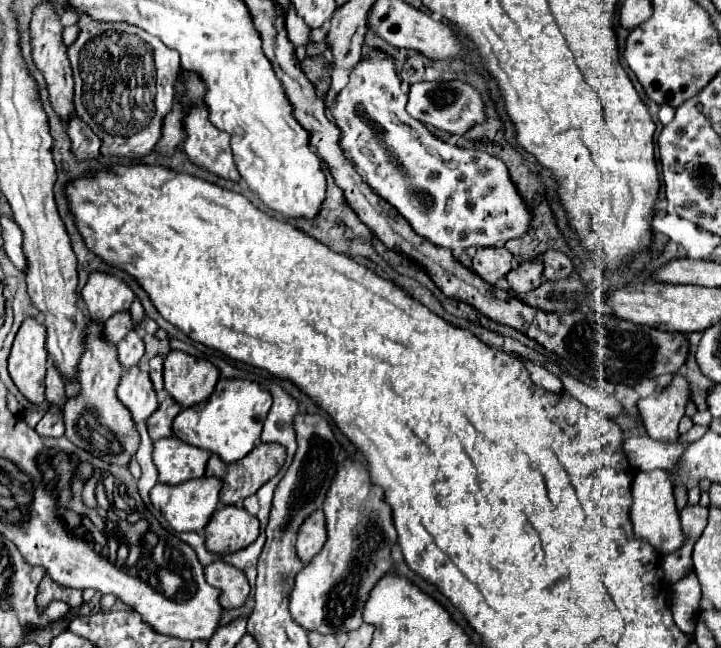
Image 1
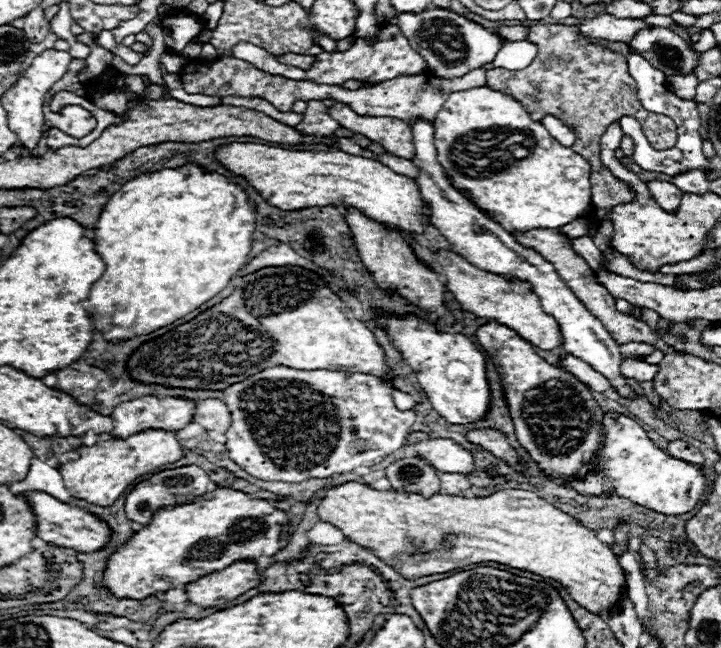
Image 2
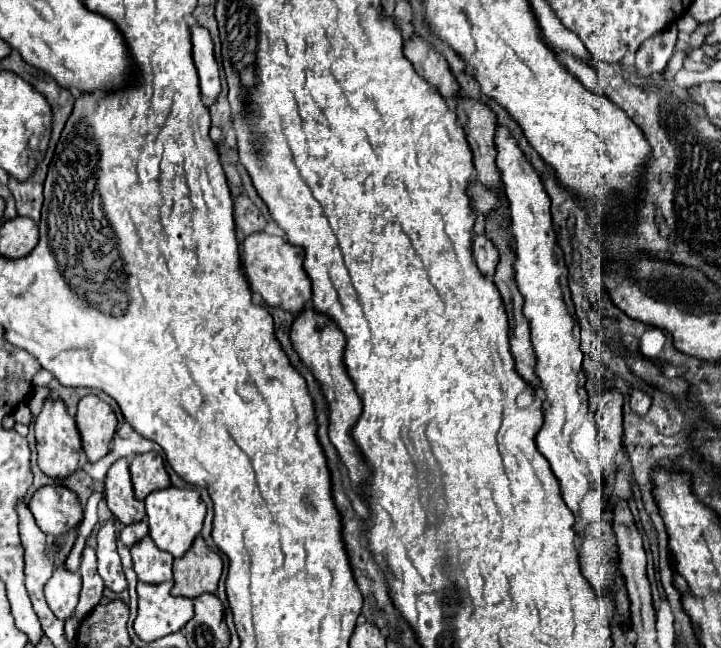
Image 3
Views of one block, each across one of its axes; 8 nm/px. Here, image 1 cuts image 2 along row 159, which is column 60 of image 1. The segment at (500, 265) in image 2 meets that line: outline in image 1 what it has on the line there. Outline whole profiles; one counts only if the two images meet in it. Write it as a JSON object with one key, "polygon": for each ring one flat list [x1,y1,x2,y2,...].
{"polygon":[[44,414,44,418,36,424,36,432,40,436,52,436,52,438,64,436,62,414]]}

